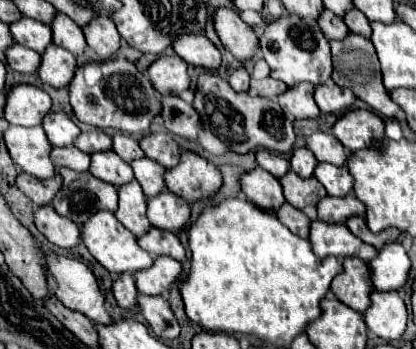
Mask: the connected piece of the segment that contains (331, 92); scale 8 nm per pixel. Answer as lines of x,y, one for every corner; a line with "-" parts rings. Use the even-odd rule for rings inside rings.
334,81
314,87
314,101
324,113
342,113
354,105
354,93
346,87
338,87

